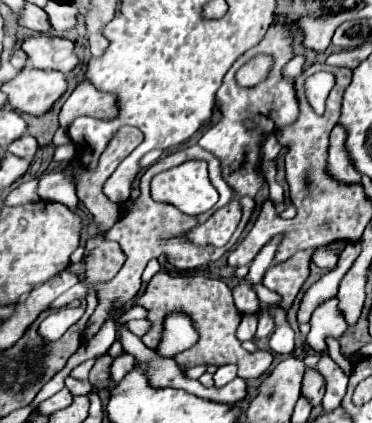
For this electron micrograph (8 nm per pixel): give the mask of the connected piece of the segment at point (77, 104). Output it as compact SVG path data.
M79 83L77 89L69 95L59 113L59 125L67 129L75 117L87 115L98 119L111 119L119 113L119 99L113 93L103 93L89 83Z

